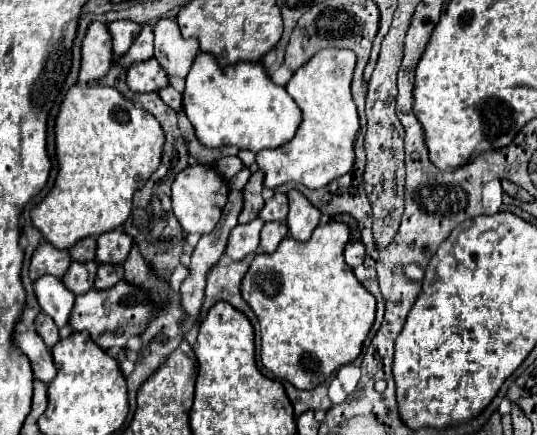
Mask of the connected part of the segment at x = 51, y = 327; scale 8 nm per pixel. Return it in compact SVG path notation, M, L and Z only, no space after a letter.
M40 312L40 314L36 316L34 324L36 324L36 332L42 336L42 340L44 340L44 344L46 344L48 348L52 348L52 346L60 340L60 336L58 336L58 326L56 326L56 324L52 322L52 318L48 318L44 312Z

